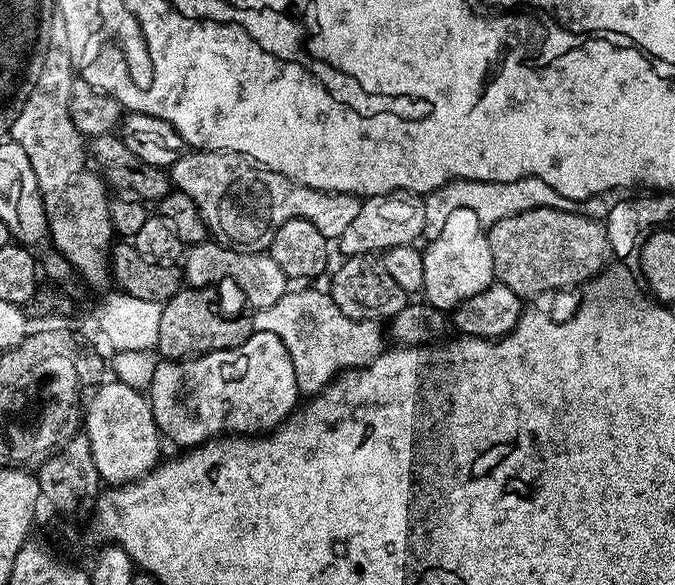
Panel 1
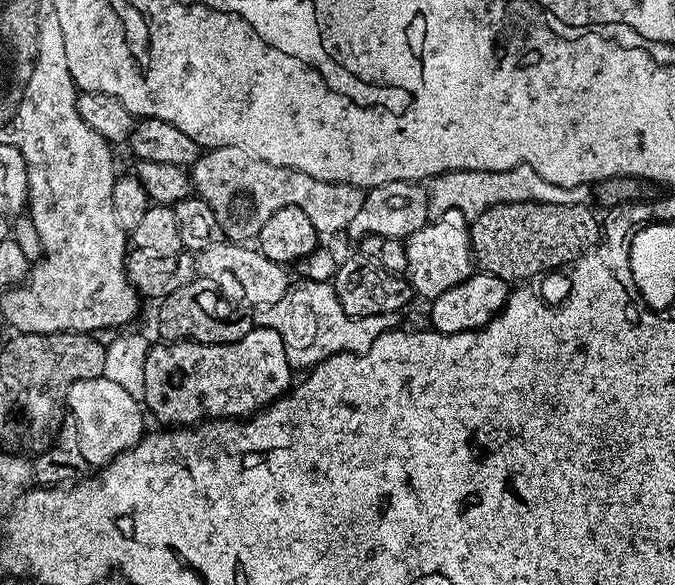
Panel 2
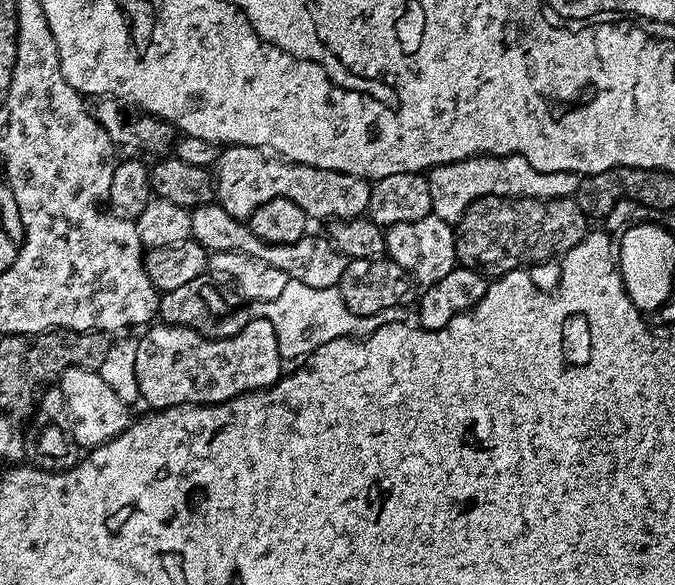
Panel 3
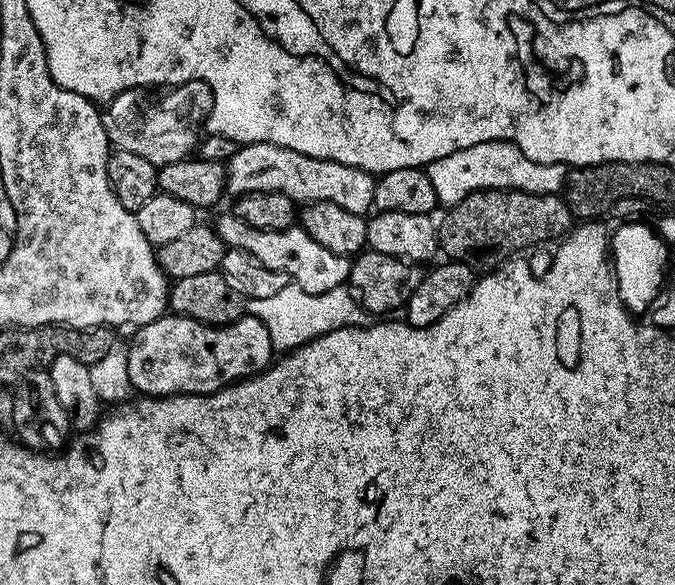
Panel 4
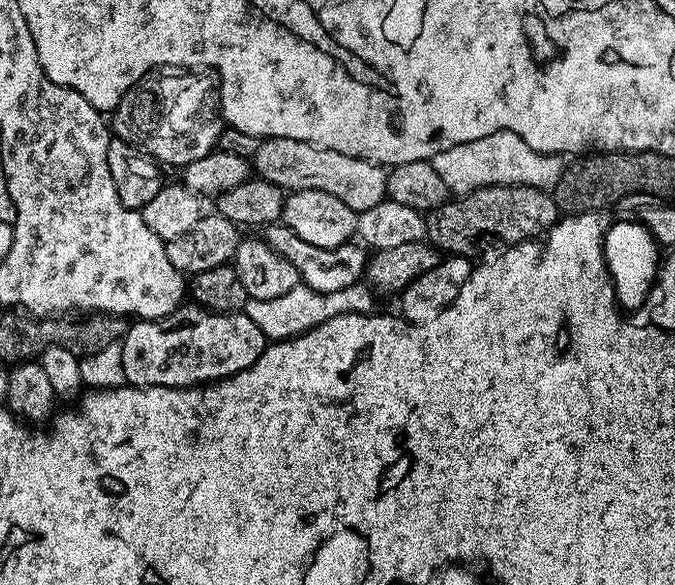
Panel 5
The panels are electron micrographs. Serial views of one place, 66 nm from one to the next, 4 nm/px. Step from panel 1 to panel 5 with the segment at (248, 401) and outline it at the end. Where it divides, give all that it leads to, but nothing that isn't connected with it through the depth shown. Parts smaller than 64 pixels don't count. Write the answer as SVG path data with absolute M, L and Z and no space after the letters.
M181 306L168 316L163 316L157 320L136 320L124 333L124 339L119 341L122 346L122 370L124 371L124 379L131 387L134 388L194 388L201 384L211 384L213 380L224 380L227 376L238 374L242 370L246 370L250 366L254 366L254 362L258 362L258 358L263 354L266 347L266 338L262 334L262 330L258 330L258 326L254 326L254 322L250 322L250 318L243 311L233 312L215 312L209 311L201 306Z

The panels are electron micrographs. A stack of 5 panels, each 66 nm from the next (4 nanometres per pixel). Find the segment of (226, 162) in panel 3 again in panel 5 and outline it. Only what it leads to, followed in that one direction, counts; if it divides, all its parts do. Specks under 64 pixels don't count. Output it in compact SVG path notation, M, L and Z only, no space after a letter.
M270 136L262 139L254 157L254 172L259 179L288 192L326 190L326 194L342 198L342 202L358 214L370 210L370 206L378 206L378 202L382 202L388 194L385 165L350 158L350 154L338 154L338 150L326 150L317 144L298 142L294 138Z

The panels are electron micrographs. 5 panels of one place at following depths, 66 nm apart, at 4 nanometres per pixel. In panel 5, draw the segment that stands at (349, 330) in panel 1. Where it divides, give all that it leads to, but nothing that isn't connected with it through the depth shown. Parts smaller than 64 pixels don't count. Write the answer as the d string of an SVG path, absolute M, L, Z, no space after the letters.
M301 283L294 286L294 290L282 294L279 298L266 298L265 300L246 301L243 311L262 330L262 334L269 341L293 340L295 336L300 336L303 332L308 332L312 328L317 328L322 322L334 318L338 314L350 314L351 312L371 313L376 304L377 297L371 287L363 283L354 286L346 286L346 290L334 290L333 292L319 292Z

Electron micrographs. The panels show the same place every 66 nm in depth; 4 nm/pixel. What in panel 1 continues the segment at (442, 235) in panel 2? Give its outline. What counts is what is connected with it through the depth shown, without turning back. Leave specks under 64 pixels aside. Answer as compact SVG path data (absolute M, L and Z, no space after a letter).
M454 210L442 226L442 230L427 241L428 245L423 245L423 279L424 286L422 296L429 304L441 310L455 310L466 298L474 298L482 290L486 290L494 283L494 262L490 258L490 244L488 233L481 217L474 210Z

